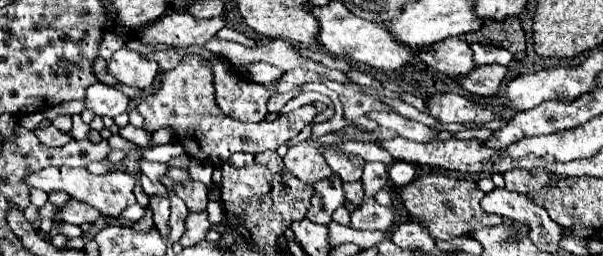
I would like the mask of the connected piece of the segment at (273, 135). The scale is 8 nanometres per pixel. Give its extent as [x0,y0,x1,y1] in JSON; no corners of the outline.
[137,53,315,167]

